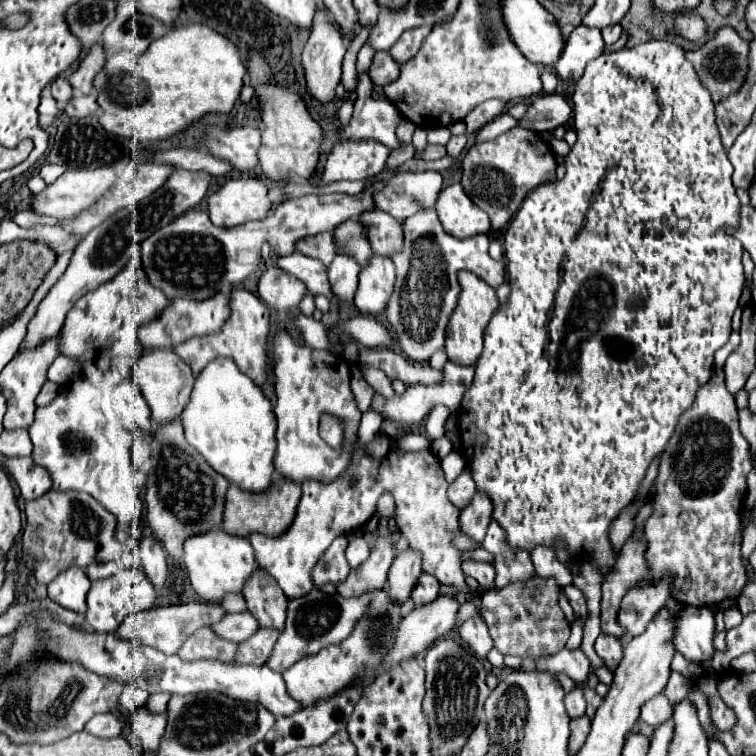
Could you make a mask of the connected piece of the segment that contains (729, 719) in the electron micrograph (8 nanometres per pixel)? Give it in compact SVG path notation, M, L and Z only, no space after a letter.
M713 698L711 714L713 714L713 724L719 731L730 731L737 724L737 716L733 714L733 710L729 706L725 706L721 702L721 698Z

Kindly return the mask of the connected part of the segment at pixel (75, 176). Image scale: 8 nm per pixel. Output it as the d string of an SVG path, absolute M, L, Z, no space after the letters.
M111 168L101 170L67 170L61 178L57 178L53 184L49 184L41 194L33 196L31 210L39 216L53 216L53 218L71 218L73 214L79 214L85 210L85 206L91 206L105 190L113 184L115 174Z

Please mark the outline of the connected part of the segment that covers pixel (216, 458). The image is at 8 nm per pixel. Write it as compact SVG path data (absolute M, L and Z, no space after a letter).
M231 358L211 360L195 378L191 398L181 412L187 442L209 462L213 470L247 492L263 492L275 478L275 414L263 390L231 362Z

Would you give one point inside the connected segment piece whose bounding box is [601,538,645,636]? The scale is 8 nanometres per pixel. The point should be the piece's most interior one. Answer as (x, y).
(631, 566)

